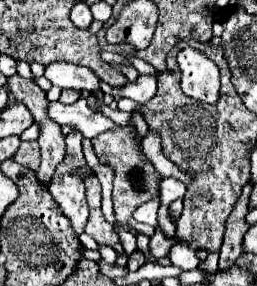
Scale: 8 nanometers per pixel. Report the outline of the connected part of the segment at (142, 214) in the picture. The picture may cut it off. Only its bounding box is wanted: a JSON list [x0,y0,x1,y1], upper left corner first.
[133,195,161,227]

